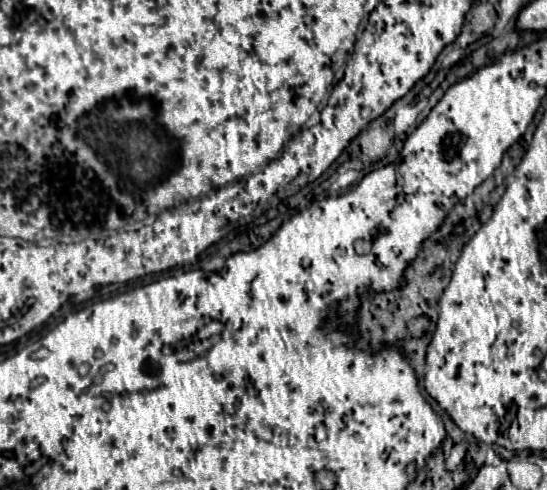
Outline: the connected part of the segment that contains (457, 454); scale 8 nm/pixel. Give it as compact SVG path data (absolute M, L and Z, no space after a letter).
M455 444L453 446L453 452L451 452L451 456L447 458L447 470L455 470L461 462L463 462L463 458L465 458L465 452L467 452L467 448L465 448L465 444Z

